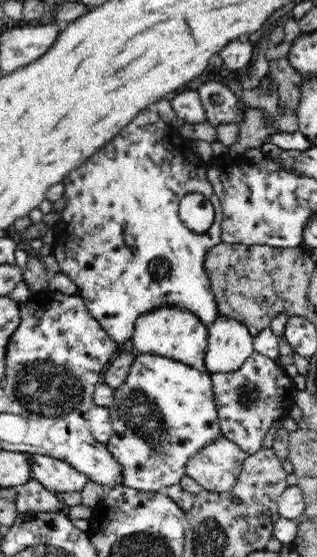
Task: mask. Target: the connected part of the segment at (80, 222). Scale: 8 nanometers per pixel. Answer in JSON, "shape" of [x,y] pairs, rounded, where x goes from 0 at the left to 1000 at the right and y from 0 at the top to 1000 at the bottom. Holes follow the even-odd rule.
{"shape":[[[467,194],[435,203],[426,214],[397,224],[347,255],[341,255],[312,273],[303,273],[274,289],[262,291],[246,302],[224,305],[196,325],[205,334],[202,348],[205,372],[189,382],[189,393],[180,402],[177,413],[164,417],[170,422],[164,458],[174,458],[189,487],[215,494],[246,512],[246,522],[262,535],[265,546],[274,549],[281,562],[319,582],[319,587],[388,625],[404,623],[410,609],[423,600],[423,587],[429,573],[454,562],[479,560],[489,553],[508,549],[565,549],[565,553],[590,553],[596,560],[628,567],[634,578],[656,587],[666,578],[691,564],[688,551],[681,549],[675,530],[666,519],[659,496],[653,494],[644,469],[653,451],[678,443],[678,440],[700,434],[700,368],[685,348],[675,345],[675,336],[659,329],[650,316],[650,298],[656,293],[634,287],[609,273],[606,257],[590,248],[577,248],[565,241],[558,230],[514,219],[495,199],[486,194]],[[593,346],[634,346],[650,350],[672,366],[678,381],[672,408],[647,418],[618,420],[603,415],[571,397],[562,384],[562,368],[580,350]]]}

